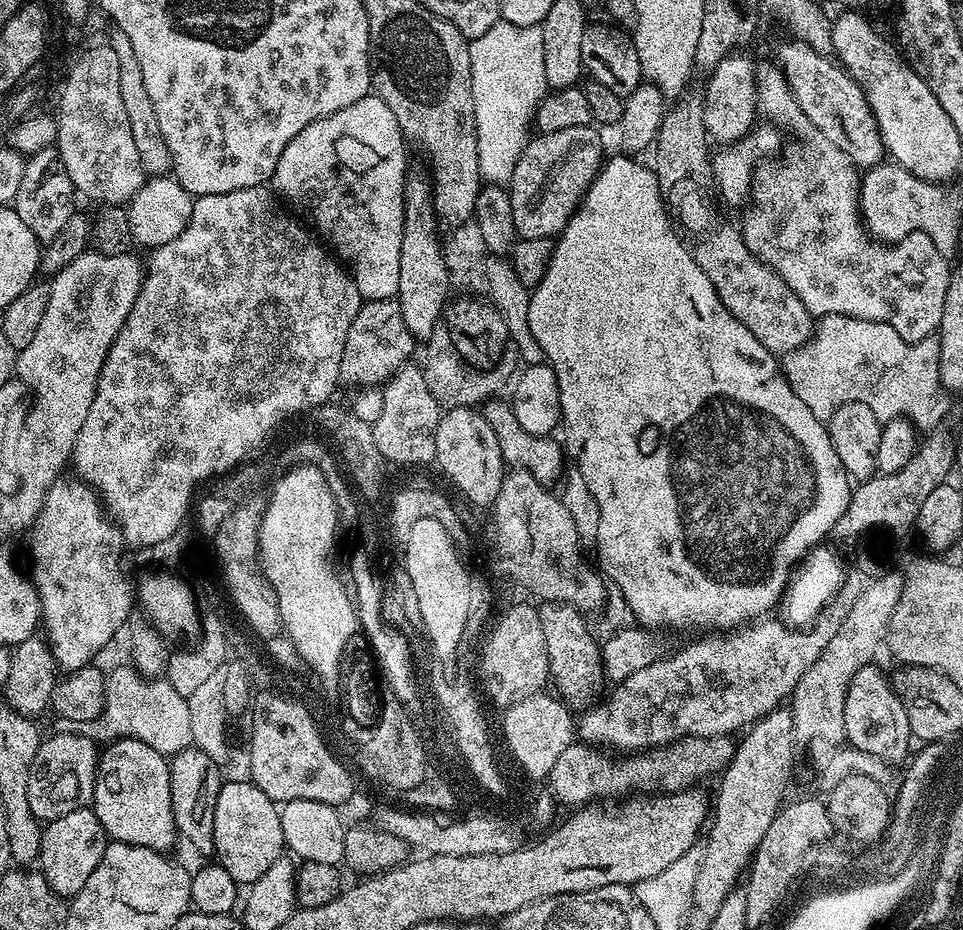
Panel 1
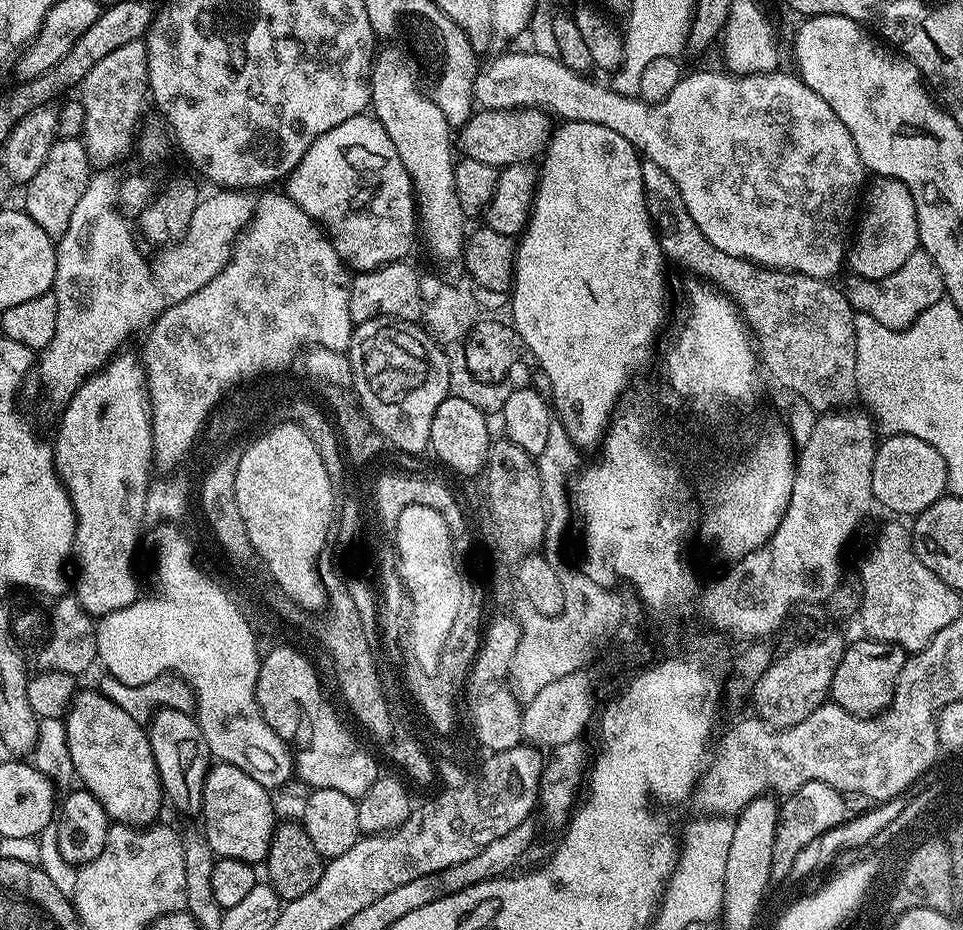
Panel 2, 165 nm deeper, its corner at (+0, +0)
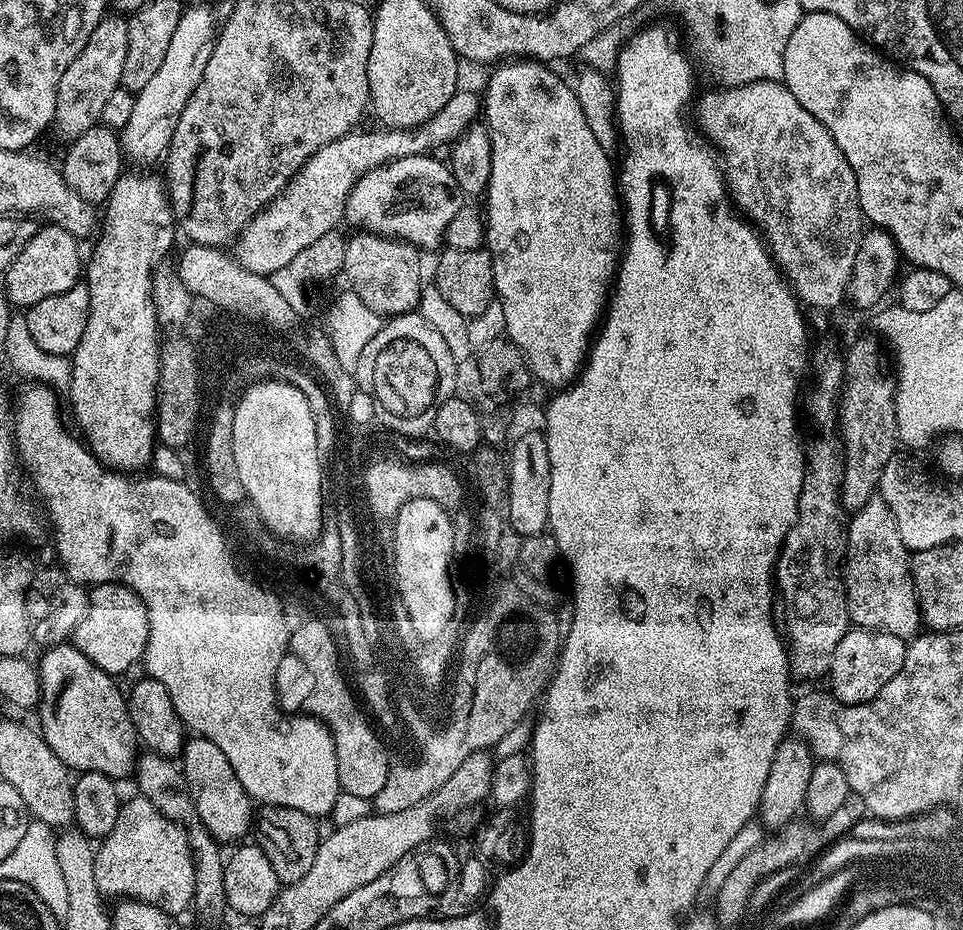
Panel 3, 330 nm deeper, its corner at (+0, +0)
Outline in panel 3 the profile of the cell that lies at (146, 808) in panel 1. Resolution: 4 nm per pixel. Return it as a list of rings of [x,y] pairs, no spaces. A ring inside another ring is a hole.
[[[71,642],[54,645],[43,653],[44,657],[38,660],[40,674],[40,724],[38,731],[45,742],[58,754],[58,758],[69,770],[81,772],[101,772],[113,778],[120,776],[131,777],[138,759],[138,737],[136,728],[128,713],[128,701],[125,693],[115,679],[107,672],[94,666],[82,650],[78,650]]]

